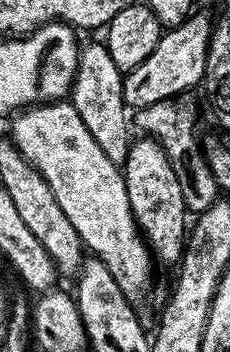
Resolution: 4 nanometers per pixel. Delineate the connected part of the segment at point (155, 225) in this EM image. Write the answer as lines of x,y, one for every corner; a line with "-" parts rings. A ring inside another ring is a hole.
151,137
133,138
129,145
128,156
122,164
122,174
132,215
136,218
136,225
140,228
145,243
150,245
153,256
159,262
161,259
164,263
179,264
180,256
183,255
186,248
186,223
184,227
186,208
182,197
182,185
178,181
178,173
174,173
174,165
170,165
170,161
157,139

